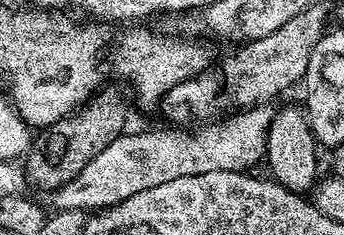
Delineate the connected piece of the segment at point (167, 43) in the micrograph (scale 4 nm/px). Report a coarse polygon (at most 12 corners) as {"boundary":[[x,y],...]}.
{"boundary":[[133,29],[117,65],[145,105],[206,72],[197,41]]}

